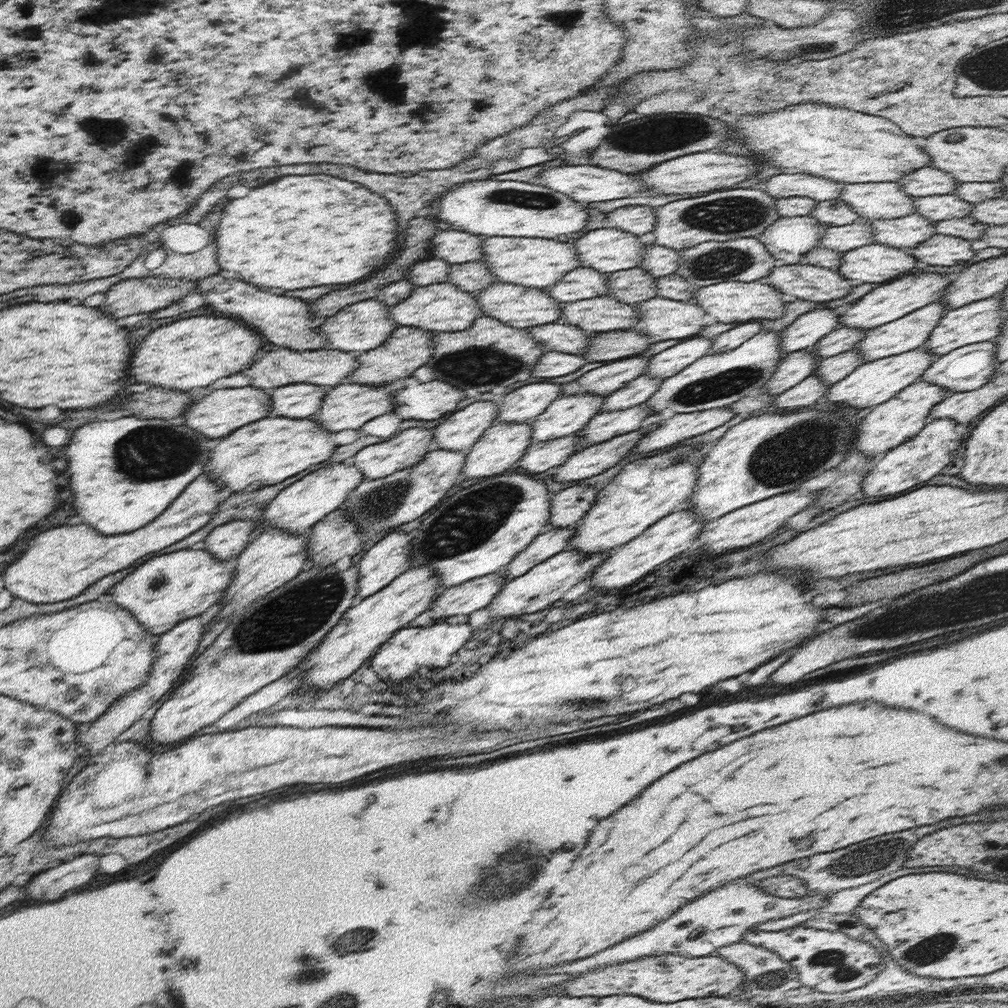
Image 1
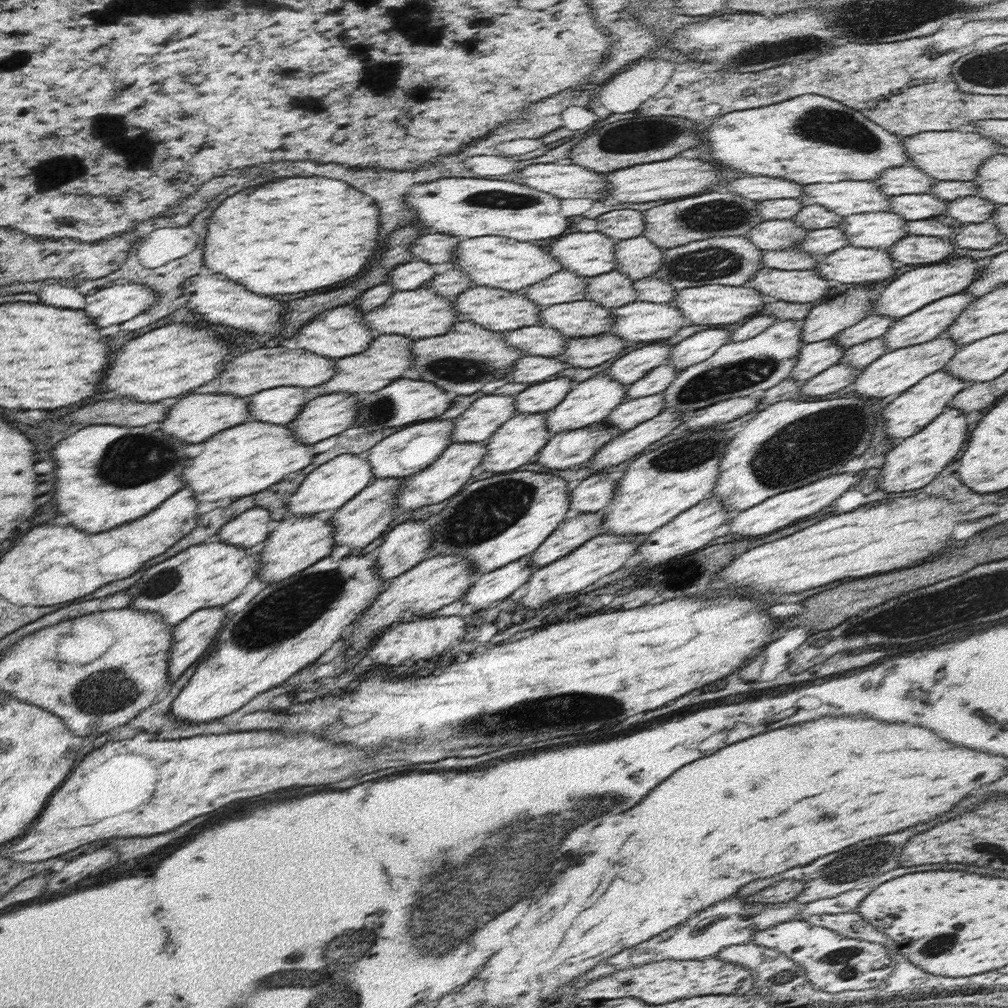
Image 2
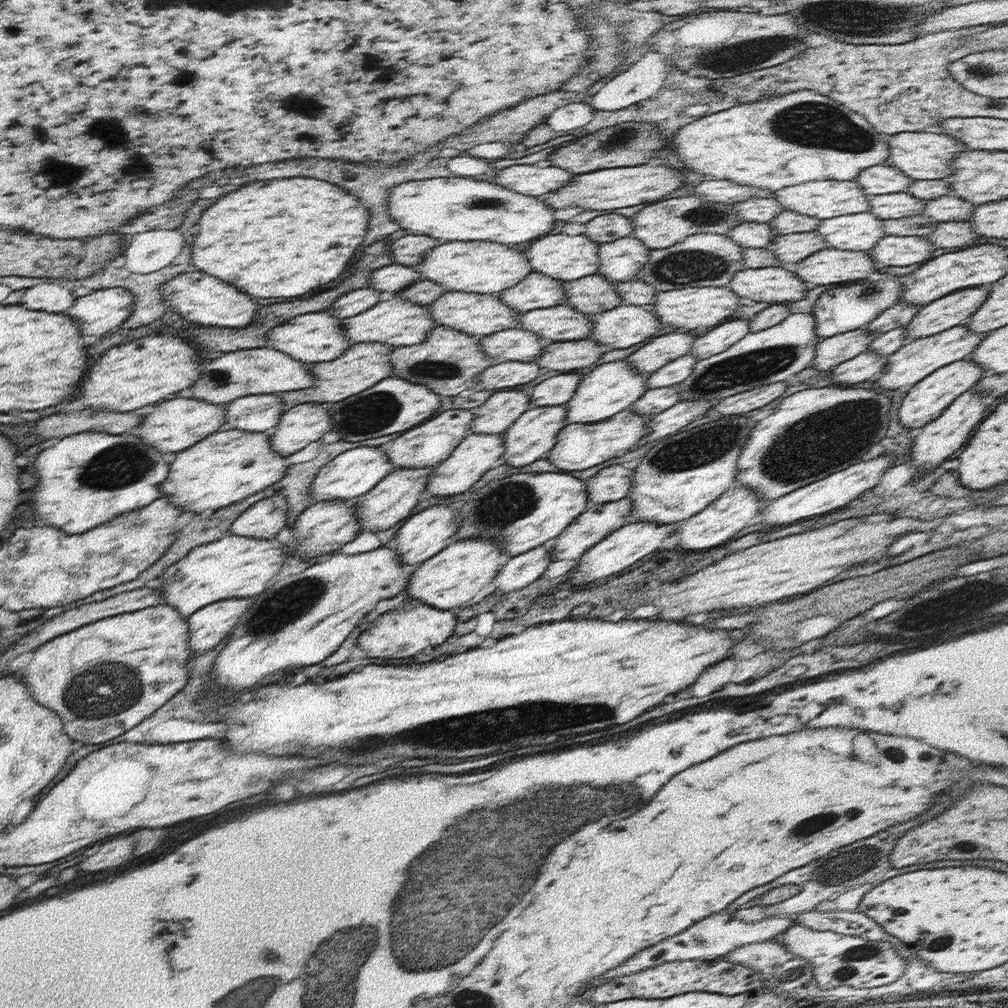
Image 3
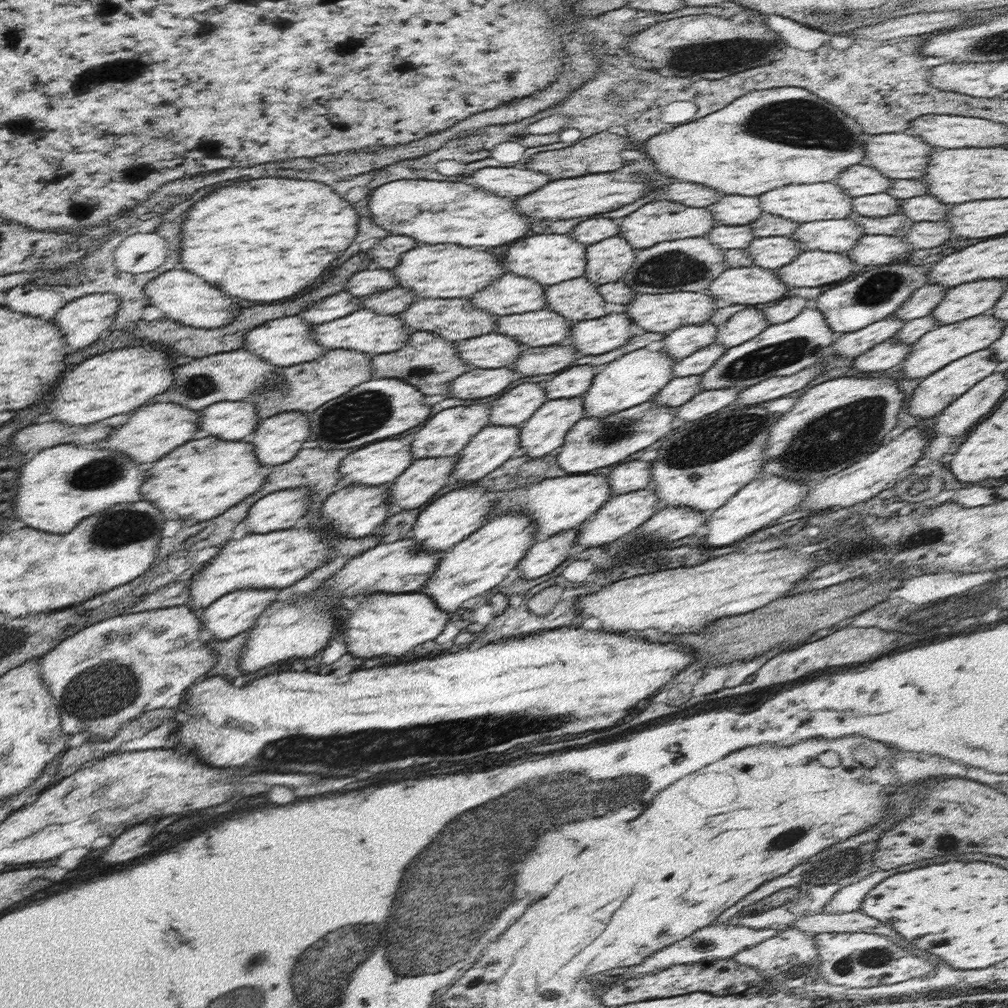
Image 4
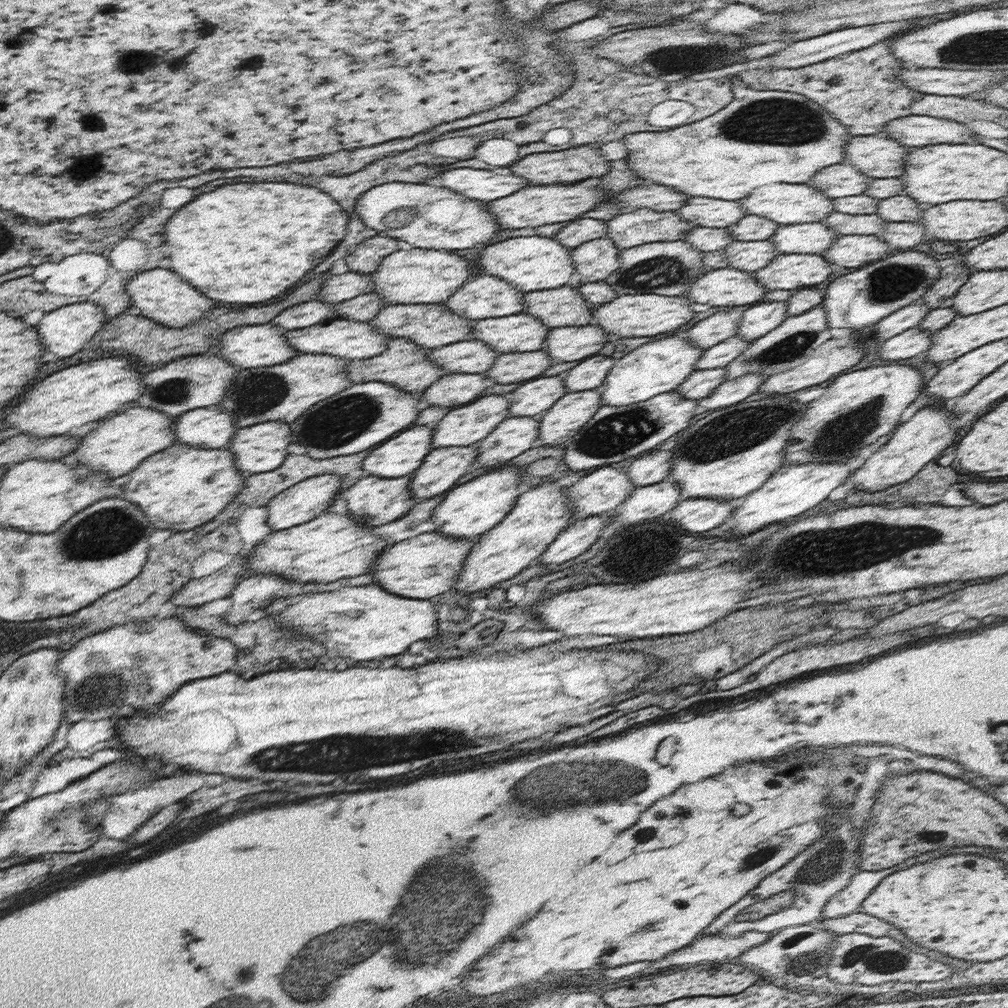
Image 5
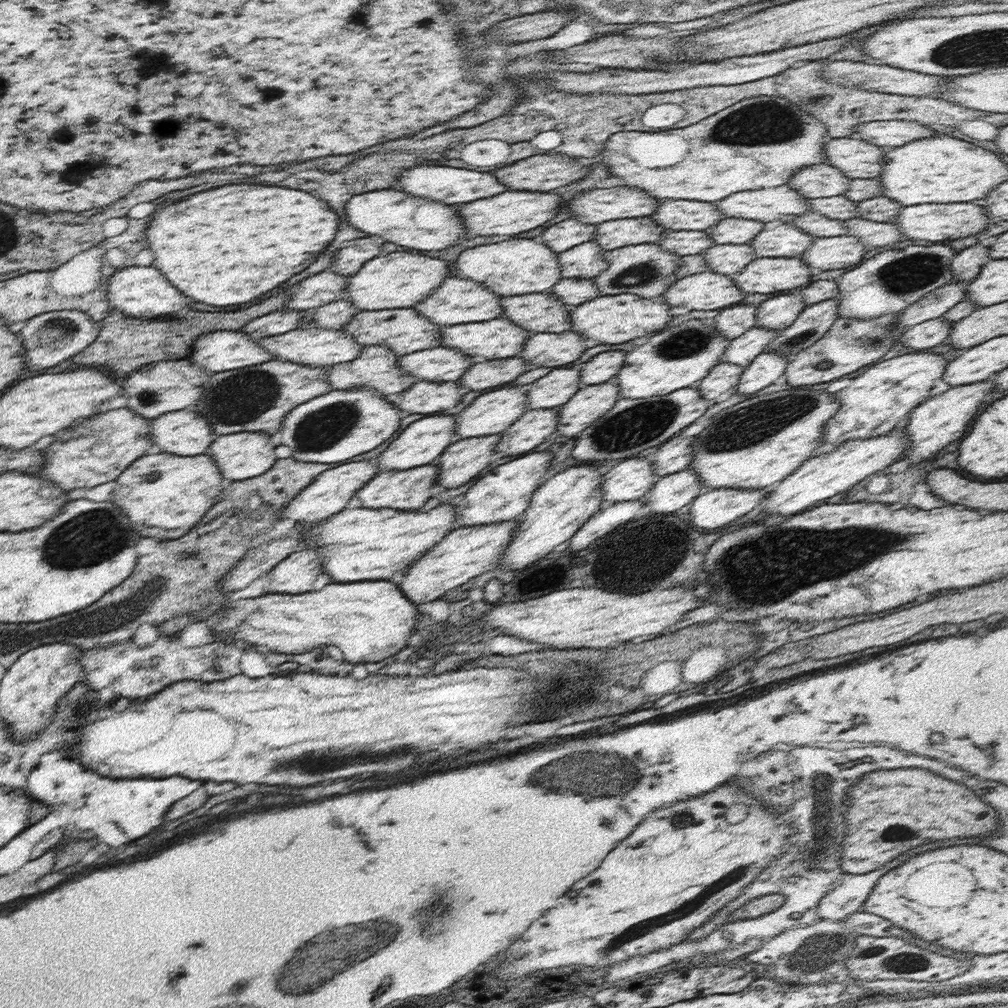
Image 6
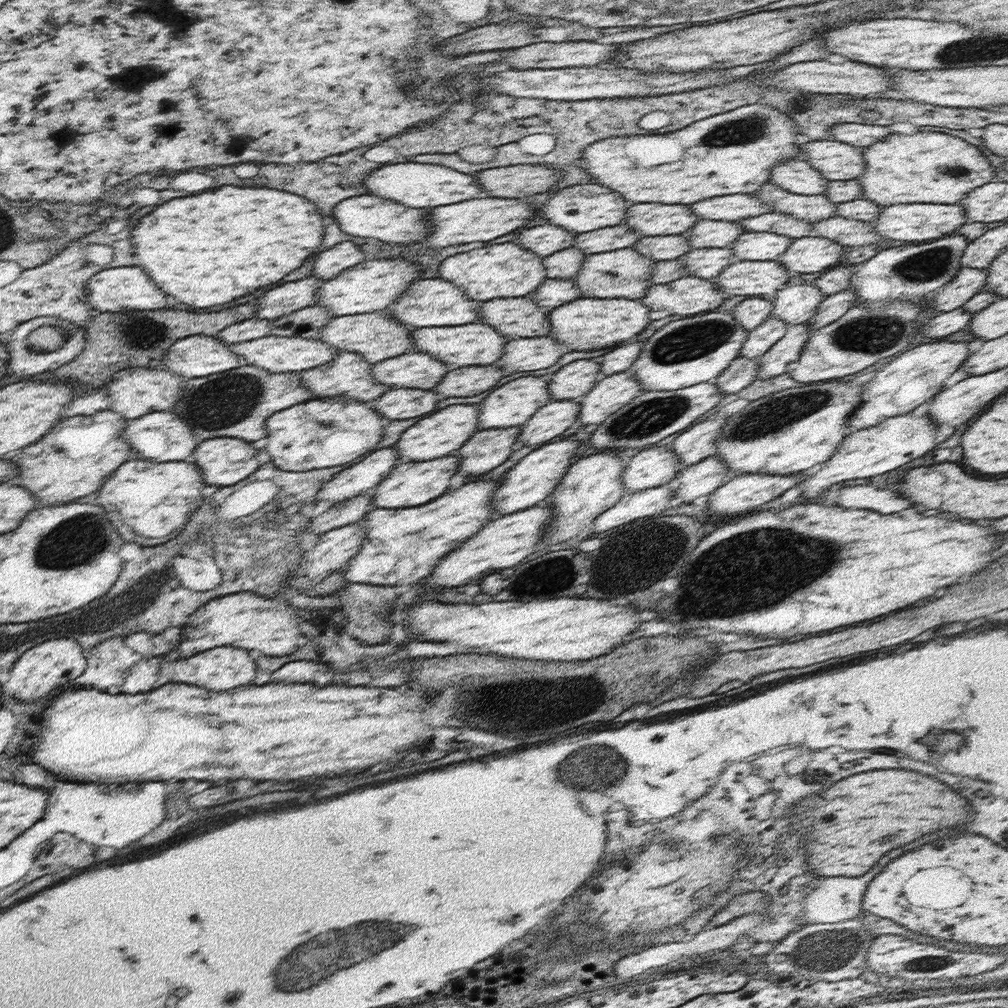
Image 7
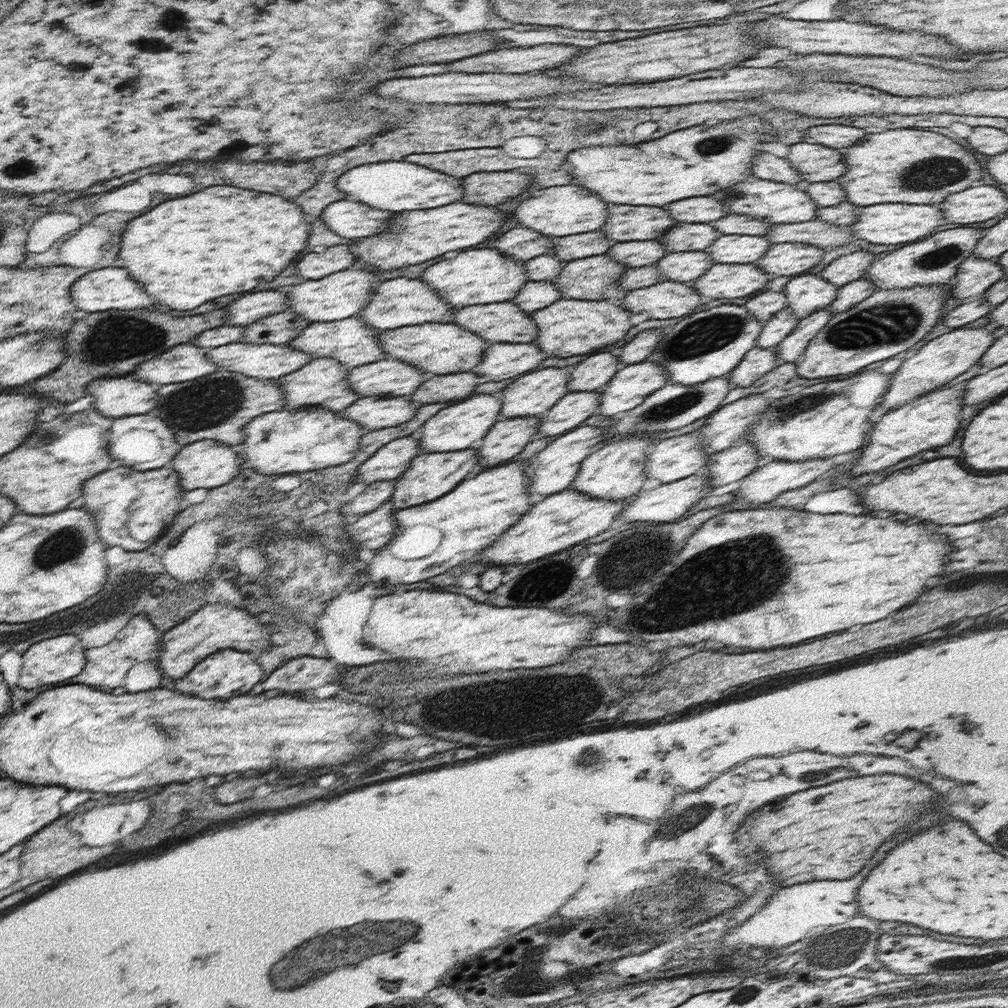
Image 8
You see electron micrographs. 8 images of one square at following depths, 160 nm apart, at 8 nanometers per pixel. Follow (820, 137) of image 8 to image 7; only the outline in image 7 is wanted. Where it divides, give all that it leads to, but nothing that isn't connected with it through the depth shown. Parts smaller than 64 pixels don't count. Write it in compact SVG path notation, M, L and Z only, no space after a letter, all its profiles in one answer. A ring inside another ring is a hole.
M840 123L834 125L829 133L831 134L830 138L866 149L871 144L889 135L890 131L887 125Z

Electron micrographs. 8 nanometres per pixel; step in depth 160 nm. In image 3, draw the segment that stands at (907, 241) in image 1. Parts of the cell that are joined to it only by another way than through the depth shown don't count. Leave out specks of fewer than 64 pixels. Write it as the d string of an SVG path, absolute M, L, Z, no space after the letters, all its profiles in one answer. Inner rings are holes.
M869 210L821 220L815 230L825 240L826 248L869 251L884 238L883 219Z

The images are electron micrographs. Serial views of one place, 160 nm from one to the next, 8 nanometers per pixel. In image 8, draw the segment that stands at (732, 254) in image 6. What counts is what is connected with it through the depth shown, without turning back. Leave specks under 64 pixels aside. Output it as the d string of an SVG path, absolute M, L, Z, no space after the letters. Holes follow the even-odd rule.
M705 250L671 252L656 263L664 280L691 284L714 264L709 252Z

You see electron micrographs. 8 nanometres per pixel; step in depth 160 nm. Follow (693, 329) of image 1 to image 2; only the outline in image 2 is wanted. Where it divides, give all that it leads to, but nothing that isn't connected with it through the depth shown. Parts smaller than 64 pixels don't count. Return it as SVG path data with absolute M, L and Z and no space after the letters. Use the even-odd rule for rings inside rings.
M636 300L610 311L613 314L611 332L619 336L626 347L668 340L687 325L682 311L671 303Z

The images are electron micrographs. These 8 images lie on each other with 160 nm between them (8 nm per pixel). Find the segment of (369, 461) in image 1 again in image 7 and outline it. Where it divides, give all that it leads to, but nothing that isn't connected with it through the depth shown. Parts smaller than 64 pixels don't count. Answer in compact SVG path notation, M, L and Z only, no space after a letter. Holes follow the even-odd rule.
M526 376L519 377L507 384L495 387L494 392L488 394L484 401L478 405L480 410L480 430L491 428L508 428L526 424L538 409L546 407L552 402L552 396L548 392L550 376Z

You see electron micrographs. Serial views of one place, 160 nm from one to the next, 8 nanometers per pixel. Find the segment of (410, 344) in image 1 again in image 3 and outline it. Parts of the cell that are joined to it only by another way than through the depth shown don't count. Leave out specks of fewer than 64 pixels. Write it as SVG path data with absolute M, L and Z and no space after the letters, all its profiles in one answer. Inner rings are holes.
M358 342L350 345L342 356L336 357L334 360L310 364L316 384L310 388L283 394L284 410L288 411L298 404L305 403L335 403L372 388L372 385L379 384L380 380L385 380L393 374L393 366L389 357L392 349L392 346L383 342Z

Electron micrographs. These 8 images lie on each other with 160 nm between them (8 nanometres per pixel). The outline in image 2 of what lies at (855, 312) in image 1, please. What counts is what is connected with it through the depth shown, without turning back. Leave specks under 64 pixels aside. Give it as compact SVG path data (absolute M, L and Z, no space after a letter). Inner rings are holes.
M958 257L948 258L939 263L918 266L894 279L893 282L881 291L879 300L875 302L871 314L902 318L920 310L920 308L935 300L962 293L979 278L981 270L990 260L990 257L983 259Z

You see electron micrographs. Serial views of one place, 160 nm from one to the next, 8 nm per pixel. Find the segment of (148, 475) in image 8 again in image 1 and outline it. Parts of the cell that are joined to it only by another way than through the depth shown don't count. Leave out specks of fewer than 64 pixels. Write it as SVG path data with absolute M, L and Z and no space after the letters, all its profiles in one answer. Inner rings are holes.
M262 418L246 424L236 432L228 434L210 456L208 474L229 493L244 490L246 486L261 480L263 486L272 486L306 470L312 464L324 462L338 448L325 430L315 420L288 420L288 418Z

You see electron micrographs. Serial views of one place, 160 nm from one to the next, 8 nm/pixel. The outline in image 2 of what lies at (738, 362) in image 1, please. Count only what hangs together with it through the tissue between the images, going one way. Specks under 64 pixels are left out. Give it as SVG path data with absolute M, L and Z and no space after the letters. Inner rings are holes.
M783 320L769 326L764 332L748 340L732 342L721 346L710 358L682 369L672 385L664 392L665 409L694 412L711 404L761 395L790 376L796 366L797 356L805 342L801 339L801 320Z

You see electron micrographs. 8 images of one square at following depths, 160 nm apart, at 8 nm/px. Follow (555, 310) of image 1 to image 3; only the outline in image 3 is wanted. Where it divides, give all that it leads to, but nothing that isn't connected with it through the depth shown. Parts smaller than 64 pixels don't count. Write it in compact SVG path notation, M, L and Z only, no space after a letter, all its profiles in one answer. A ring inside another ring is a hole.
M456 290L442 293L429 305L429 311L436 325L449 326L478 338L518 326L521 315L517 310L506 306L500 300L498 293L476 294Z

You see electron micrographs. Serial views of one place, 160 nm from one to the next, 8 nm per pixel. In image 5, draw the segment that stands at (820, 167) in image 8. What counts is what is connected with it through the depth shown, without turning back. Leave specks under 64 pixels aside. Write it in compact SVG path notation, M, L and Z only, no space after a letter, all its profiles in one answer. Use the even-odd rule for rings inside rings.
M876 135L853 136L845 146L846 162L852 163L862 174L871 178L898 178L902 176L906 148L900 141Z

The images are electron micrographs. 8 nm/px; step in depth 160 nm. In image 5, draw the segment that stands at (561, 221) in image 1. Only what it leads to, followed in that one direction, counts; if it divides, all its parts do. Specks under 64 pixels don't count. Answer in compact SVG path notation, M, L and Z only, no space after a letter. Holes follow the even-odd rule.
M386 183L364 192L355 206L355 212L370 228L395 238L405 240L414 247L464 250L485 243L500 231L499 224L481 200L466 198L446 187L428 186L425 183ZM402 212L412 212L406 224L398 224Z

